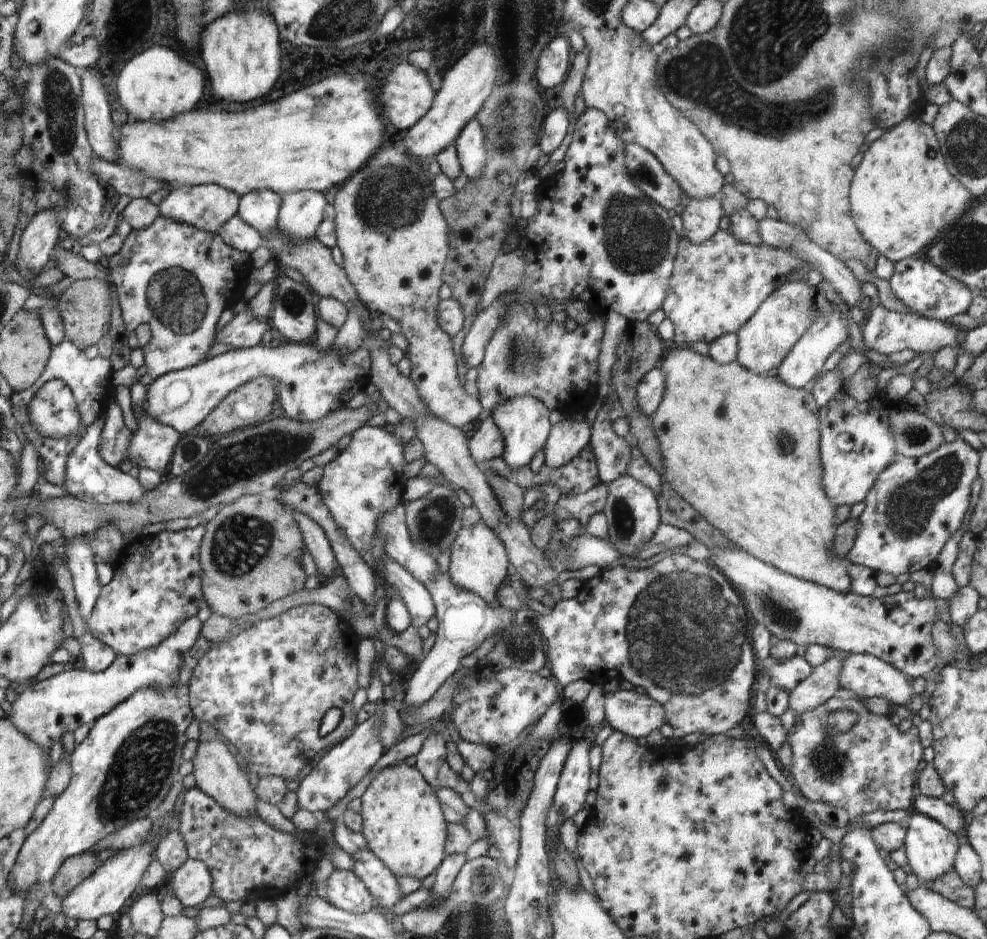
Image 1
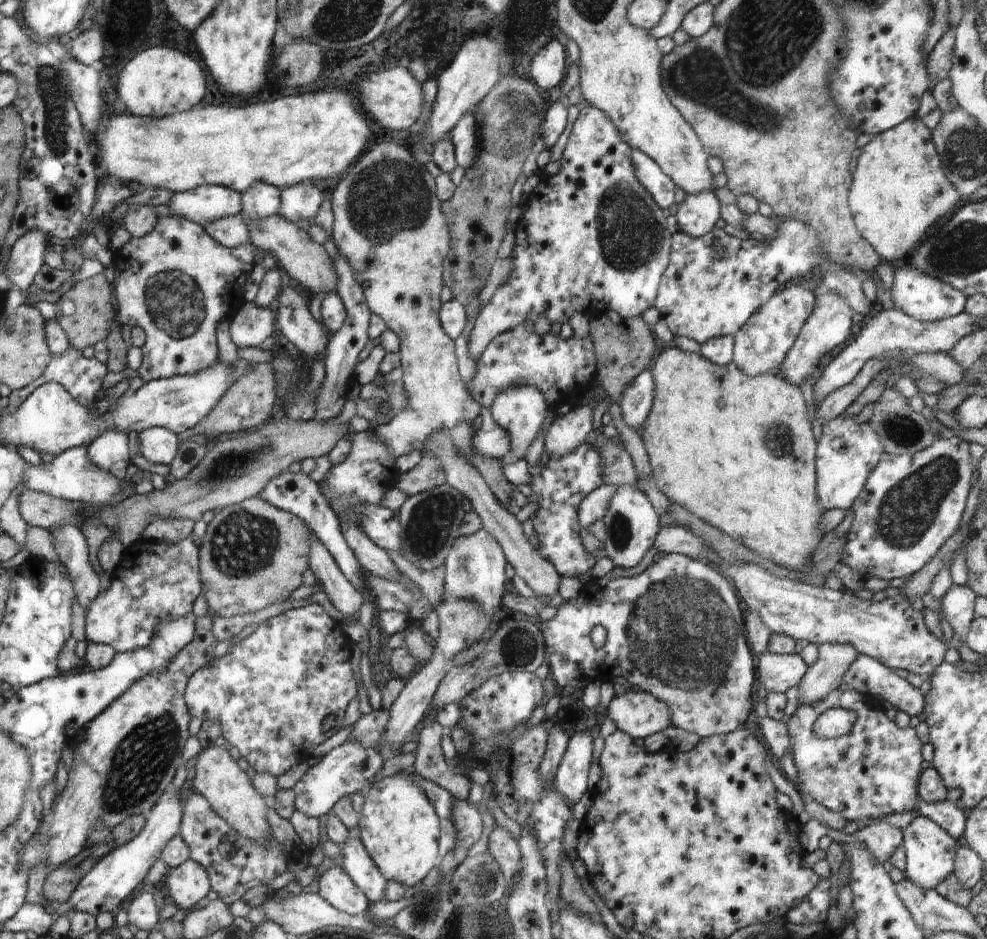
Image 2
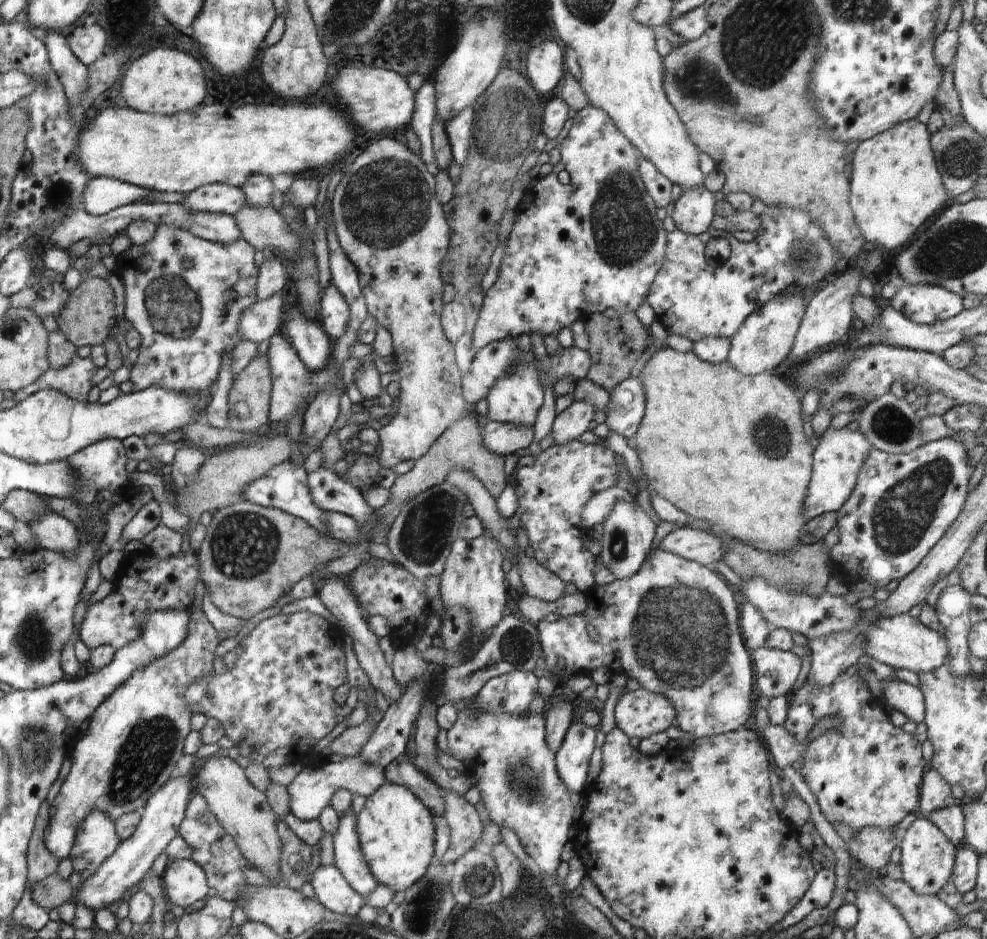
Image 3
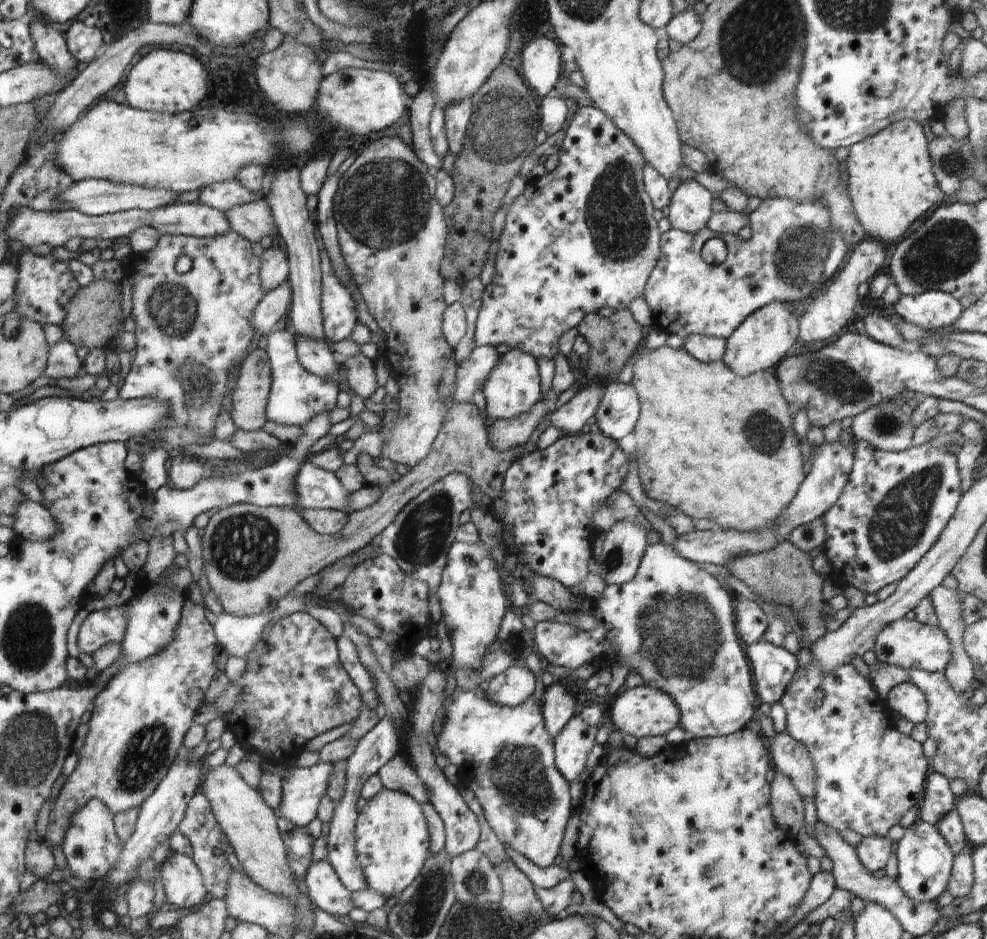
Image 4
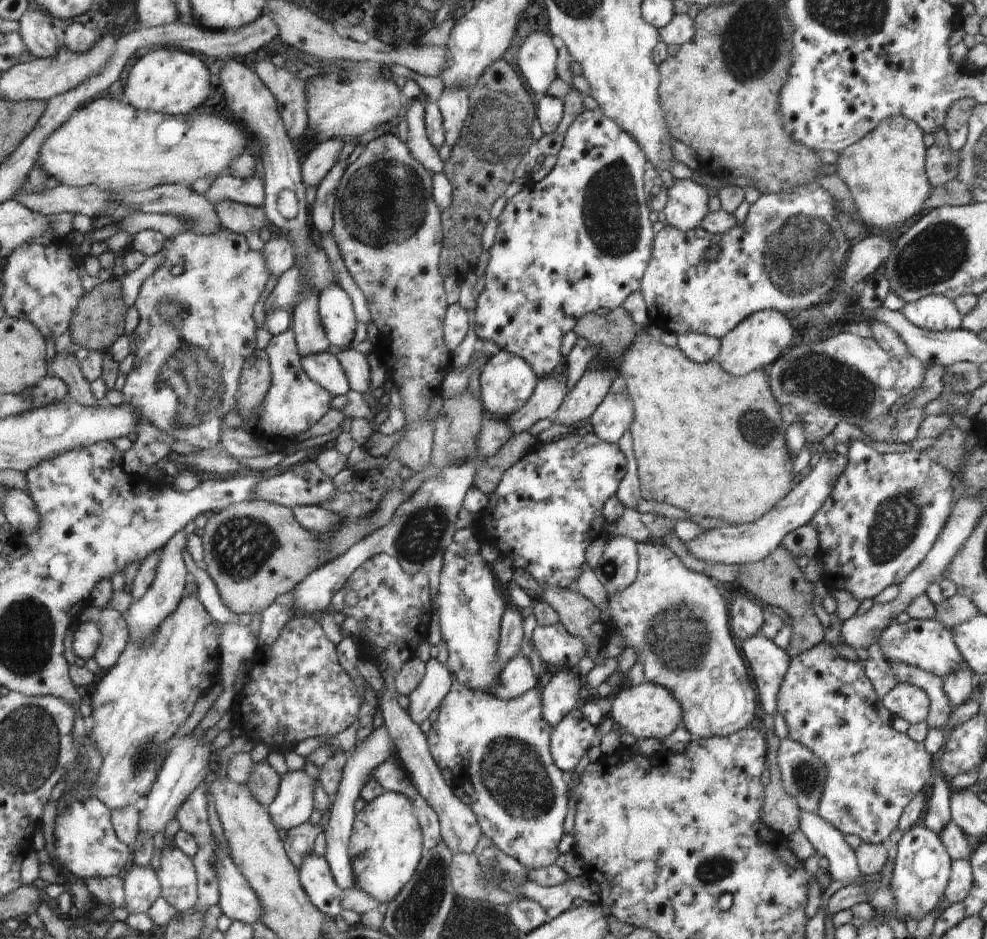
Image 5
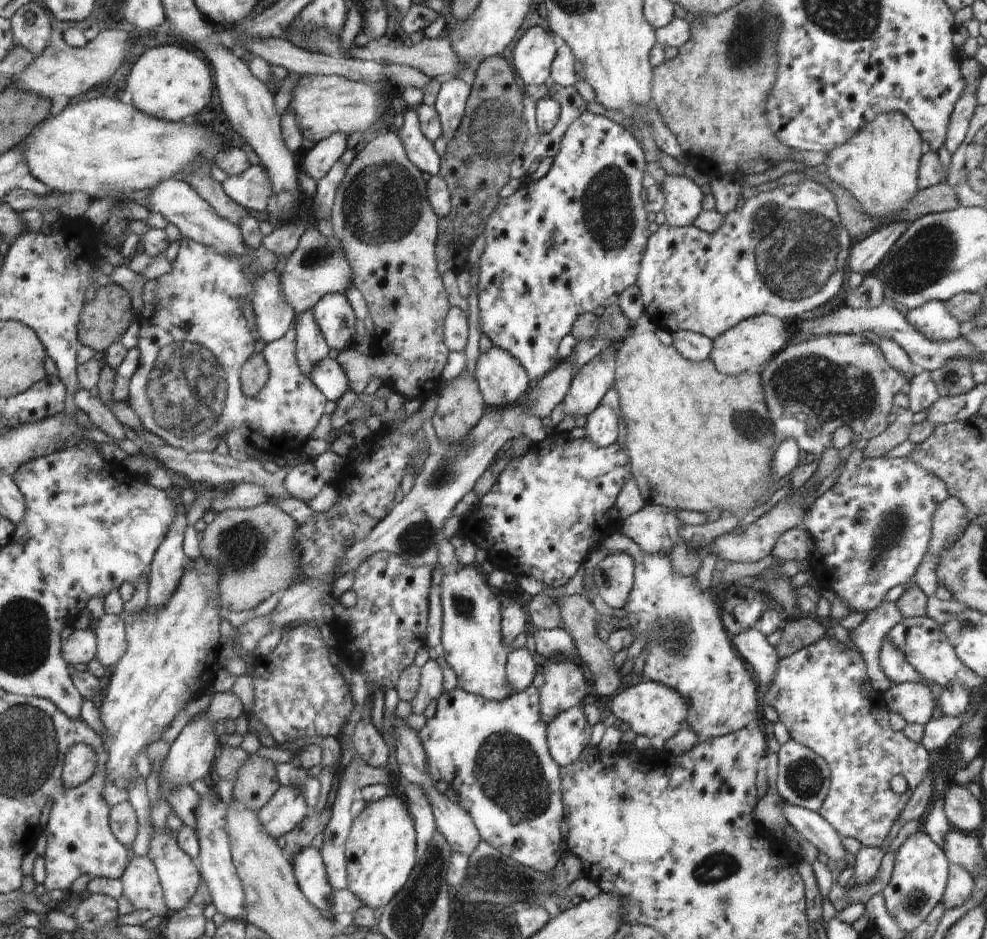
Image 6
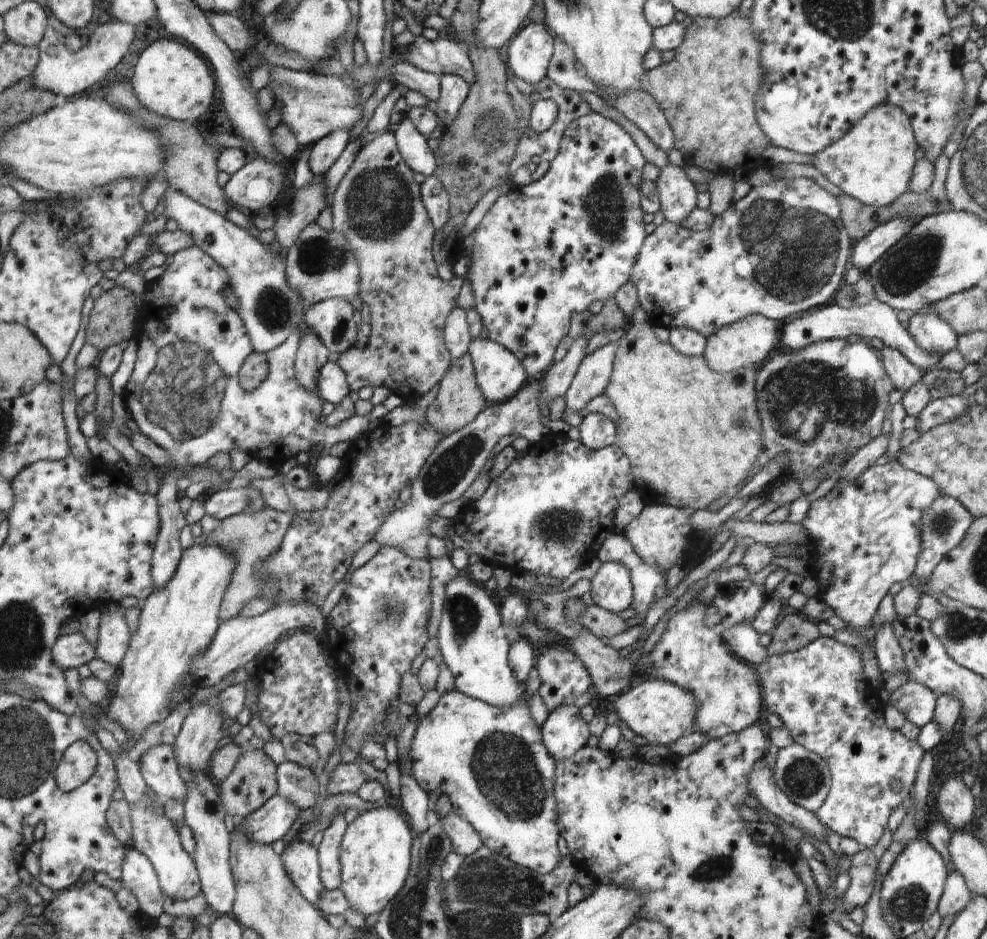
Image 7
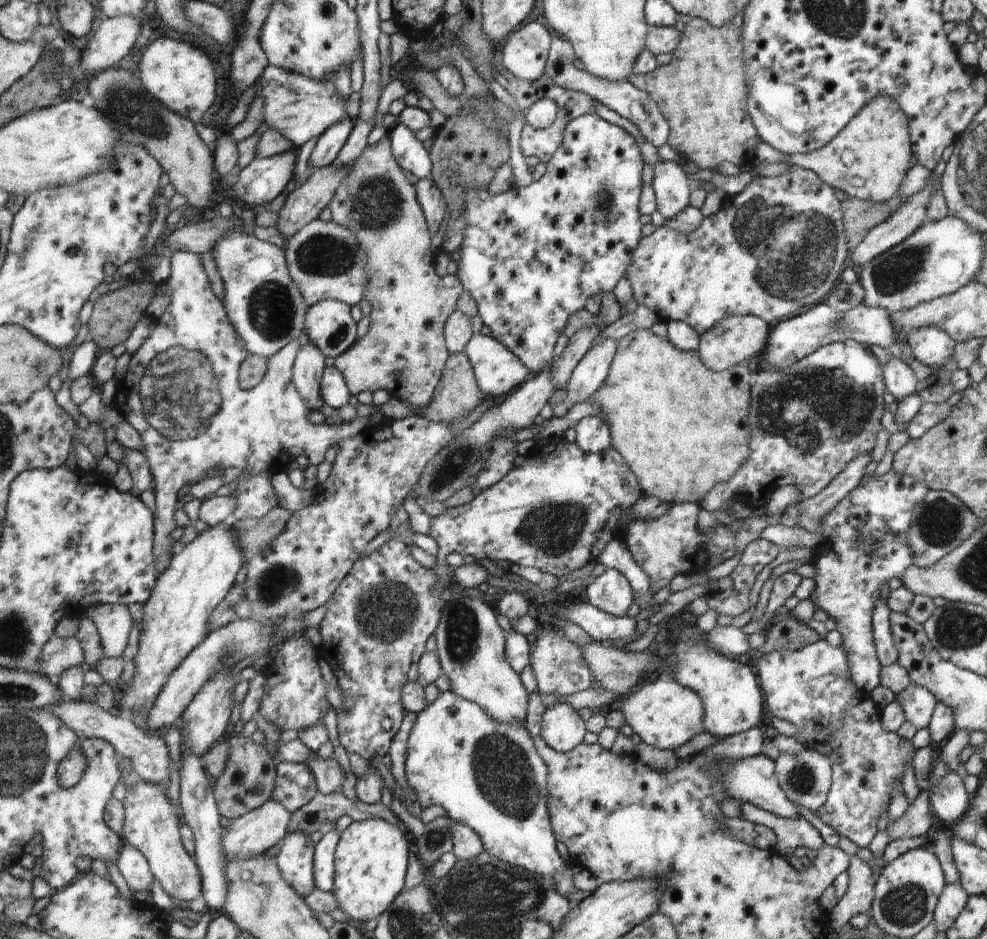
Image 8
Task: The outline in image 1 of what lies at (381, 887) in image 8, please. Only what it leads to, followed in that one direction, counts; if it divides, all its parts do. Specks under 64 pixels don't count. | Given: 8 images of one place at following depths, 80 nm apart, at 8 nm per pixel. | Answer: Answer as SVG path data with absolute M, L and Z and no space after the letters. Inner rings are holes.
M405 762L385 767L380 774L373 778L362 794L363 821L362 835L368 840L368 849L376 854L398 876L412 876L416 880L424 880L429 874L440 867L446 859L446 846L448 840L448 823L443 814L443 806L436 796L436 788L432 788L423 773L416 766Z

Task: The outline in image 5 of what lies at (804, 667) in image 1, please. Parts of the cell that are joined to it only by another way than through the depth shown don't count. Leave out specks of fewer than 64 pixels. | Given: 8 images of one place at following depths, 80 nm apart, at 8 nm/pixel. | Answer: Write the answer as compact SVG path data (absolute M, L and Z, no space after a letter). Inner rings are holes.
M761 632L752 638L746 638L740 647L748 658L752 673L755 674L756 685L759 686L760 703L763 713L774 717L777 710L778 690L782 686L784 674L790 666L790 656L785 650L762 636Z

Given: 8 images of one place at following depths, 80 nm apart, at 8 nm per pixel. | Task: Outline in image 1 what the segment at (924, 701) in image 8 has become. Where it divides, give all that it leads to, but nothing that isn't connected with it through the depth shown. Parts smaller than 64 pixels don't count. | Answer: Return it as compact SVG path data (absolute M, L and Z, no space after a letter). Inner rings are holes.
M850 653L842 662L840 670L840 689L854 692L858 698L884 697L891 704L906 707L906 704L915 696L909 680L902 672L894 669L894 666L868 654Z

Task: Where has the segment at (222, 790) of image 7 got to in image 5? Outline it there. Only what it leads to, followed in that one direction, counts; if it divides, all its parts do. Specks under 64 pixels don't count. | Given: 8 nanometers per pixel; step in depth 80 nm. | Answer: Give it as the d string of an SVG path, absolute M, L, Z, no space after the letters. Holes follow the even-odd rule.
M265 759L252 768L246 785L250 788L250 792L254 794L256 800L263 806L268 807L274 802L274 798L278 794L280 782L281 777Z

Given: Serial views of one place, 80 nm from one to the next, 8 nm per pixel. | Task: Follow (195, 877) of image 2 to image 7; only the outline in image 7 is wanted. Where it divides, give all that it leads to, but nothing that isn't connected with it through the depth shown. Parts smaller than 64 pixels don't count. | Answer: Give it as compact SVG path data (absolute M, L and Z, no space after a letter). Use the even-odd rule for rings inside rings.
M147 792L131 808L132 848L142 852L155 866L163 896L180 901L194 898L200 892L199 870L196 870L195 862L192 862L183 846L180 846L174 822L165 817L164 809L158 808Z

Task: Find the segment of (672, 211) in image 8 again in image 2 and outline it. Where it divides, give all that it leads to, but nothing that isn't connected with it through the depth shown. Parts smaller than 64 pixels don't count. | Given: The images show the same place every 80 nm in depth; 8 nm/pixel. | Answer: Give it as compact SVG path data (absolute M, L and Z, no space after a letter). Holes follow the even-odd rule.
M713 190L687 195L679 207L676 220L682 233L702 238L715 230L716 220L720 218L720 202Z

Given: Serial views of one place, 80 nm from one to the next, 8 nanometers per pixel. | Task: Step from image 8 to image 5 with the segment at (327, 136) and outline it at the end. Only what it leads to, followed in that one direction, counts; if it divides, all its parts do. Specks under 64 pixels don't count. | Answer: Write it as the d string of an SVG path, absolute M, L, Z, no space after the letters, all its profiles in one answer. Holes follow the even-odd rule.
M338 137L318 144L314 150L308 148L306 156L301 160L301 178L306 188L317 188L320 185L337 164L343 145L343 141Z

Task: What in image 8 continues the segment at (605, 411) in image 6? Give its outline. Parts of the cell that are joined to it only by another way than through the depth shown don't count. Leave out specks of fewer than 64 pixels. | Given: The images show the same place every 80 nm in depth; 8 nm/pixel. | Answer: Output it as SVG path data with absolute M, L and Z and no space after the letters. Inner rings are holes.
M602 416L584 417L575 426L575 443L585 453L604 452L612 447L611 432Z

